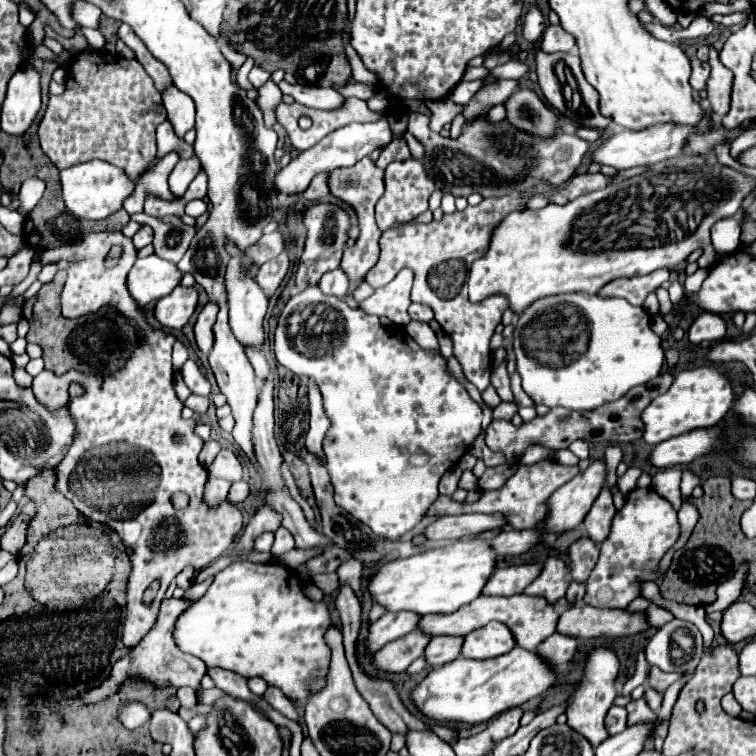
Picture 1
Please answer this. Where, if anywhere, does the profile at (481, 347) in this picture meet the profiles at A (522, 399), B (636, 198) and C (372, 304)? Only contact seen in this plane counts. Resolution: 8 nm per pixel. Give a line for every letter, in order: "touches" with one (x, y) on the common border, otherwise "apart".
A: apart
B: touches (480, 257)
C: touches (397, 274)

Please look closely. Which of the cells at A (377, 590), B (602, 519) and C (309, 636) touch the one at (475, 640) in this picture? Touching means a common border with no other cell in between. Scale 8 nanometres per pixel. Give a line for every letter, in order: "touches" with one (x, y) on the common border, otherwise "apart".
A: apart
B: apart
C: apart

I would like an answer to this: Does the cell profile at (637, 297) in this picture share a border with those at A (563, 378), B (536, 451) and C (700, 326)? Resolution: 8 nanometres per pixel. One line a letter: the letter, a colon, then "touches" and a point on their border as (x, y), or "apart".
A: touches (619, 297)
B: apart
C: apart

